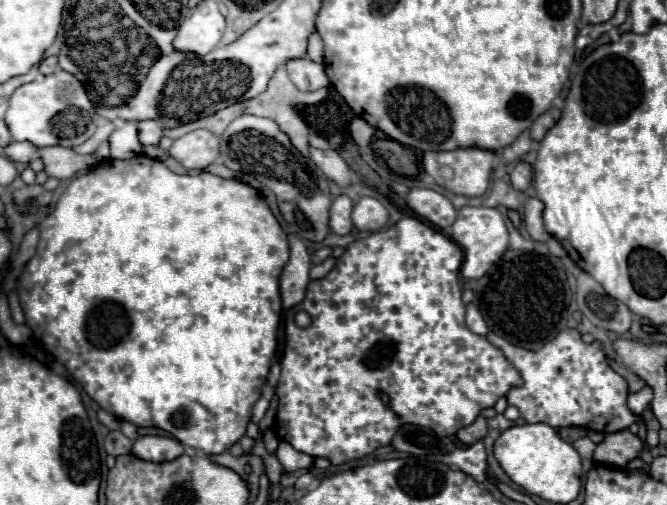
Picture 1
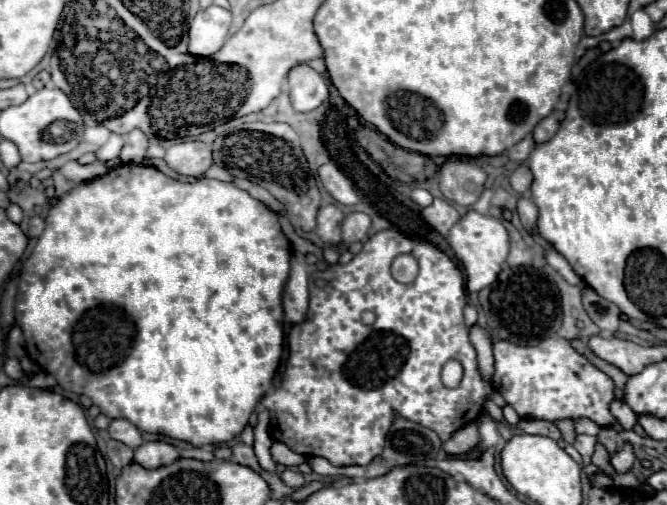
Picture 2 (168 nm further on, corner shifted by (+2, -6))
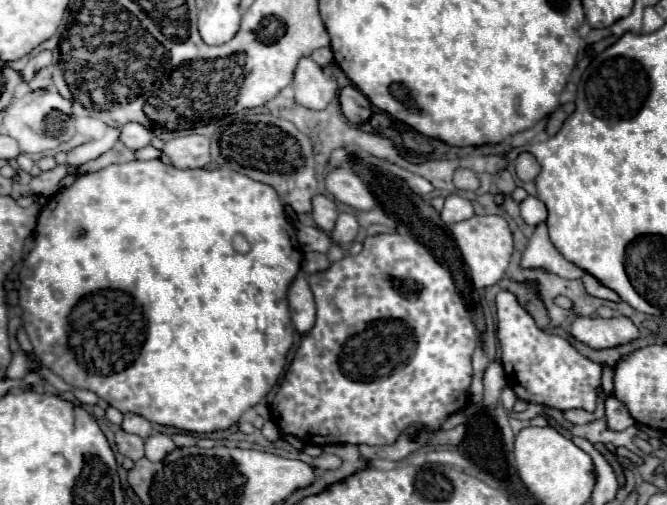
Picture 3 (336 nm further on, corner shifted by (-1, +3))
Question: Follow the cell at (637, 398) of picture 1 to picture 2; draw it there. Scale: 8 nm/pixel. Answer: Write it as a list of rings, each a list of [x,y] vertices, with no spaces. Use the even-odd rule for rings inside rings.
[[[615,400],[613,406],[611,406],[611,414],[619,420],[619,424],[625,428],[625,430],[631,430],[637,422],[637,414],[625,404],[625,402],[619,402]]]

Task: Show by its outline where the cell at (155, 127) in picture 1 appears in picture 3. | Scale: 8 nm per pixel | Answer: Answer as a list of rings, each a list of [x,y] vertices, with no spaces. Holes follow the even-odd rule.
[[[126,123],[122,129],[120,129],[120,141],[132,149],[132,151],[138,151],[146,145],[150,145],[152,141],[152,131],[146,129],[144,125],[140,123]]]

